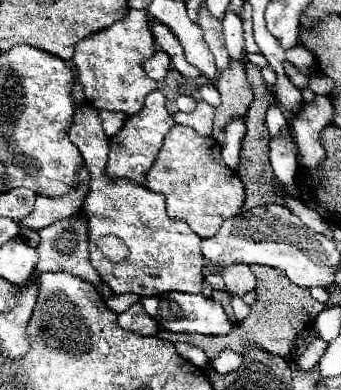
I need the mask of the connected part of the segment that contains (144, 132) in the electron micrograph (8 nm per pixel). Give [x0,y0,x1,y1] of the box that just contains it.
[105,89,175,185]

